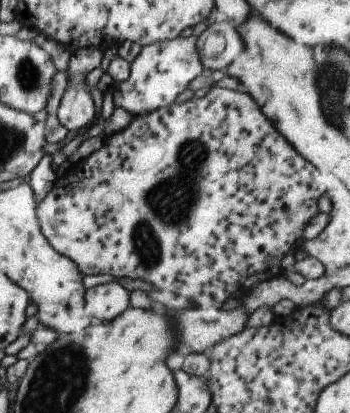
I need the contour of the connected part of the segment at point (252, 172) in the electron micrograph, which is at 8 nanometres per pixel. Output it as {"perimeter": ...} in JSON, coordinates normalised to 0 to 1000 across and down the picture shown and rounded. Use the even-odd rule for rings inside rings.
{"perimeter":[[[614,208],[577,235],[551,237],[520,252],[469,257],[403,286],[383,283],[363,308],[343,320],[306,327],[297,351],[266,368],[249,387],[217,395],[200,416],[174,436],[157,438],[157,450],[106,499],[106,533],[123,571],[169,615],[200,625],[240,668],[329,668],[340,678],[411,678],[477,712],[511,712],[523,683],[580,683],[586,688],[586,746],[631,746],[631,738],[660,719],[691,724],[706,717],[731,688],[757,678],[803,683],[811,649],[803,642],[823,610],[840,610],[869,584],[866,562],[917,513],[909,484],[934,470],[931,446],[920,421],[886,392],[877,392],[843,356],[791,315],[789,305],[746,271],[746,259],[686,213],[663,218]]]}

